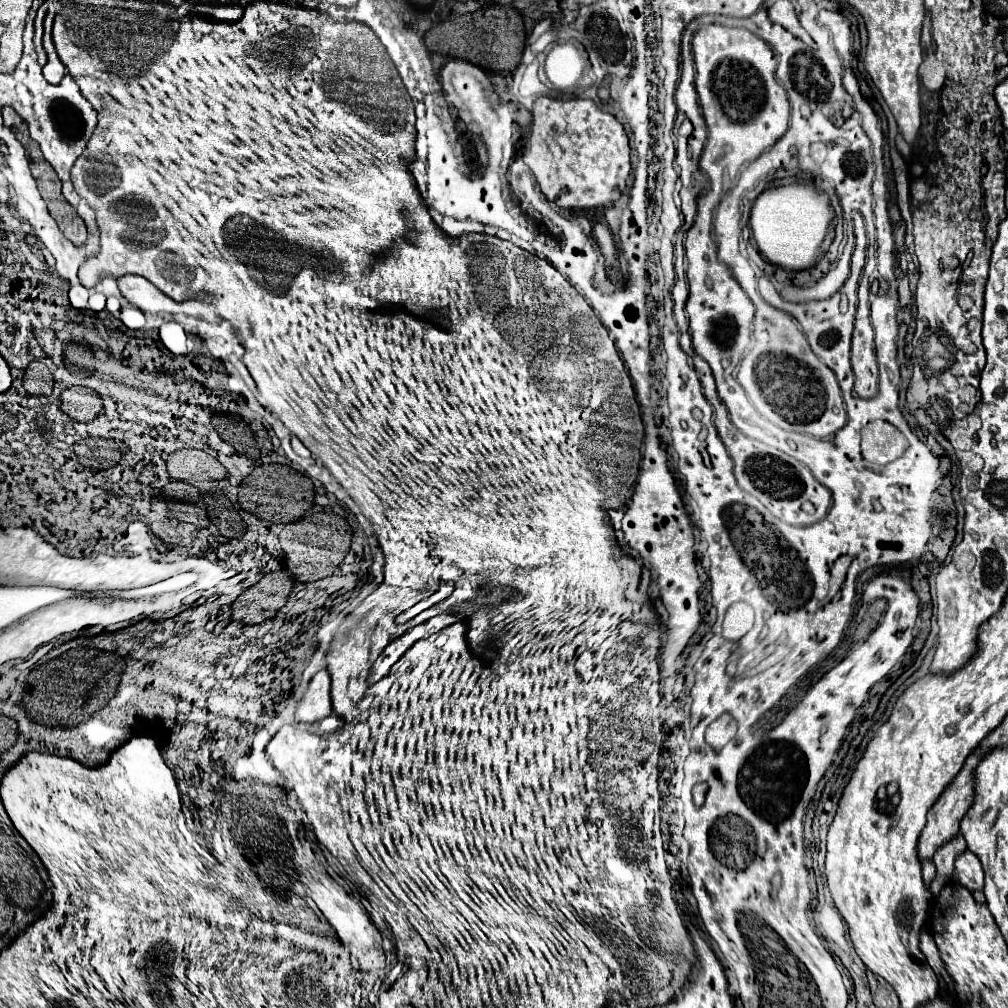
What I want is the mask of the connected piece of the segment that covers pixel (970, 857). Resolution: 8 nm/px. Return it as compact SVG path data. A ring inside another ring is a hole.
M963 851L963 853L955 859L953 879L955 879L957 883L961 883L963 887L967 887L969 891L983 889L983 869L981 869L979 859L977 859L971 851Z

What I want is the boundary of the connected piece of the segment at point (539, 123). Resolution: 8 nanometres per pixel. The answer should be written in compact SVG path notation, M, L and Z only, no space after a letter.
M539 97L533 103L533 123L529 145L523 153L523 161L533 171L543 195L559 207L567 209L593 209L609 207L617 201L625 189L625 181L631 171L629 163L629 139L623 125L611 115L601 111L591 99L551 99Z

